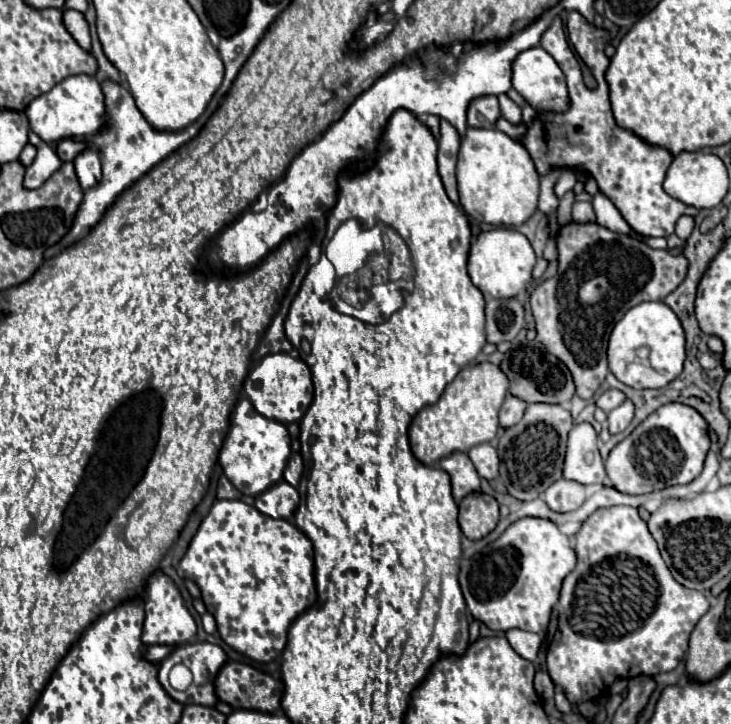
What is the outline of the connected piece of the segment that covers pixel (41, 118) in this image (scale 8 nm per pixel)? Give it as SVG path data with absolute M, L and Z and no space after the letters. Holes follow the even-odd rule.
M77 74L67 76L59 84L55 84L49 92L37 96L27 106L27 118L31 130L43 140L43 142L55 142L67 136L91 136L101 130L103 122L103 92L95 76ZM67 88L69 96L67 96Z

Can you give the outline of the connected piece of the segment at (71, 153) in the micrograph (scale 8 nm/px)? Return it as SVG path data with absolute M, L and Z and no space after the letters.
M63 140L57 148L57 156L63 160L63 162L69 162L75 158L75 152L79 152L79 148L87 148L89 142L71 142L71 140Z

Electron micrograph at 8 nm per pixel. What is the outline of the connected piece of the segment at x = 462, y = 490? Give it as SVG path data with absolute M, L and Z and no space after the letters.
M453 452L451 456L439 462L439 468L445 470L451 478L451 494L453 500L459 504L467 494L479 490L479 474L471 464L465 452Z

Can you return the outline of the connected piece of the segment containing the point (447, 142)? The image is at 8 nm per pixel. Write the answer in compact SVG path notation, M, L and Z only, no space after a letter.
M445 120L441 122L441 140L439 140L439 152L437 152L437 166L439 166L439 176L441 176L441 180L443 180L443 186L445 186L445 190L447 190L447 196L449 196L449 200L459 208L459 210L463 210L461 208L461 204L459 204L459 194L457 194L457 184L455 184L455 164L457 164L457 152L459 152L459 134L455 132L455 128L451 128L451 124L447 124Z

